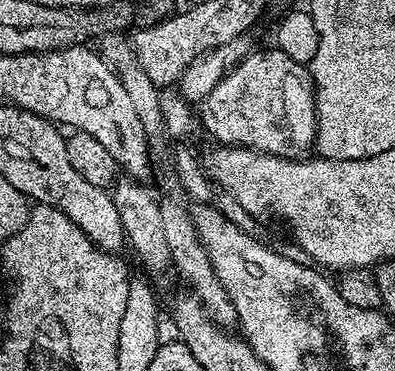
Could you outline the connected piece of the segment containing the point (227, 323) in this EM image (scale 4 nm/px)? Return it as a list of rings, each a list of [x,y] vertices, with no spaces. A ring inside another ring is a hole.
[[[170,195],[167,199],[163,198],[159,205],[173,270],[175,272],[178,270],[183,281],[190,286],[187,288],[206,306],[206,312],[214,318],[216,323],[227,329],[233,328],[237,324],[238,314],[228,297],[228,289],[224,289],[224,285],[220,285],[220,277],[216,277],[216,269],[212,269],[212,261],[208,261],[208,253],[196,233],[194,216],[188,207],[186,209],[183,196],[178,195]]]

